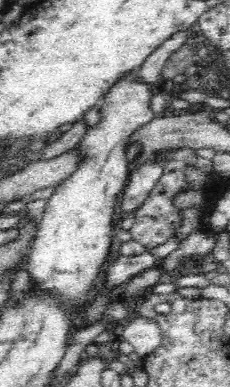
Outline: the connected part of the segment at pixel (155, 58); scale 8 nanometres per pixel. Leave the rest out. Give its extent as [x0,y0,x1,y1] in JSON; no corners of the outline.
[137,30,189,85]

